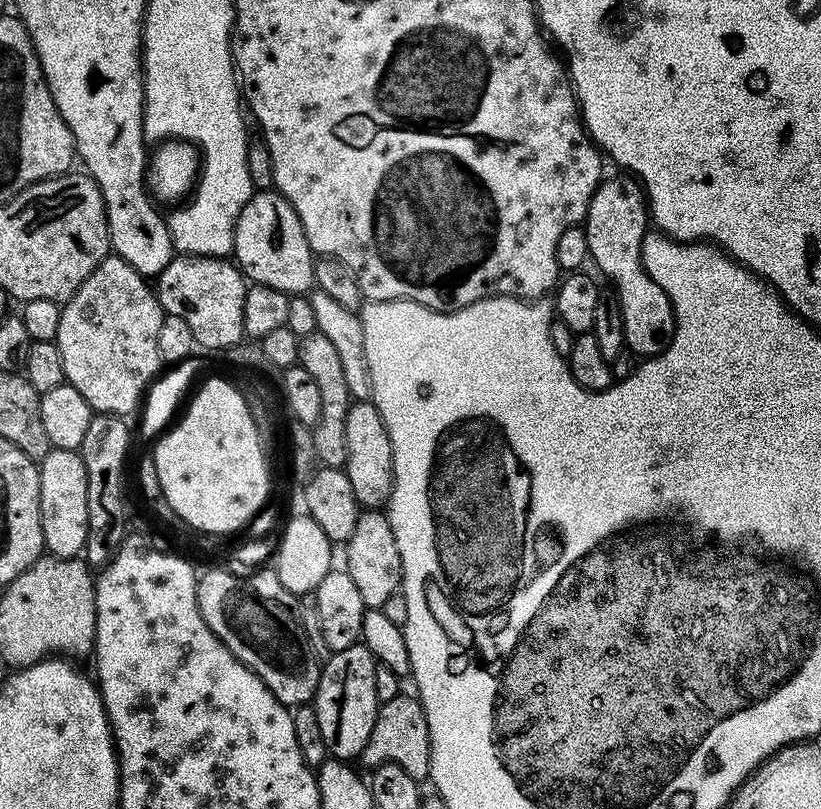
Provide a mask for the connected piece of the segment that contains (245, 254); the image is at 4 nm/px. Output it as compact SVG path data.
M257 191L241 210L236 220L235 263L252 284L272 287L287 294L307 293L314 284L314 253L291 202L279 191L271 191Z

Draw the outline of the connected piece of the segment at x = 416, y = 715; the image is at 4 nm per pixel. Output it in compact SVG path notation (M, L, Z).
M401 694L390 698L390 702L381 704L376 712L370 742L366 742L364 751L360 753L358 760L359 763L364 763L368 770L376 769L384 763L396 763L416 781L424 782L429 779L432 770L430 730L426 722L426 710L415 695Z

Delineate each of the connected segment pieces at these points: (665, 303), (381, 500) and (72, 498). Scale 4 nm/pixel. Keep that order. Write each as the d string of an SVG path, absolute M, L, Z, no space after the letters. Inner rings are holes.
M620 174L624 176L612 176L609 175L601 184L596 187L596 192L592 195L592 201L588 207L588 215L582 225L584 233L588 236L588 255L593 261L604 260L604 272L609 276L610 279L616 283L616 292L614 291L615 299L620 305L620 313L624 319L624 342L627 351L630 353L637 352L640 358L651 358L653 356L659 356L661 352L665 352L670 346L670 342L674 338L676 333L676 313L672 311L672 303L667 294L662 290L662 286L658 286L658 282L654 282L654 278L650 278L650 274L646 274L644 265L640 263L640 247L644 241L645 236L648 235L650 231L650 213L648 210L648 202L644 195L644 189L641 188L639 180L633 178L628 174Z
M371 399L349 403L346 414L346 462L343 470L349 476L351 489L359 507L380 510L392 499L394 486L394 454L390 434L382 422L380 412Z
M53 447L46 458L39 461L40 513L44 531L44 547L58 558L71 560L84 551L88 537L88 483L86 466L79 451Z

